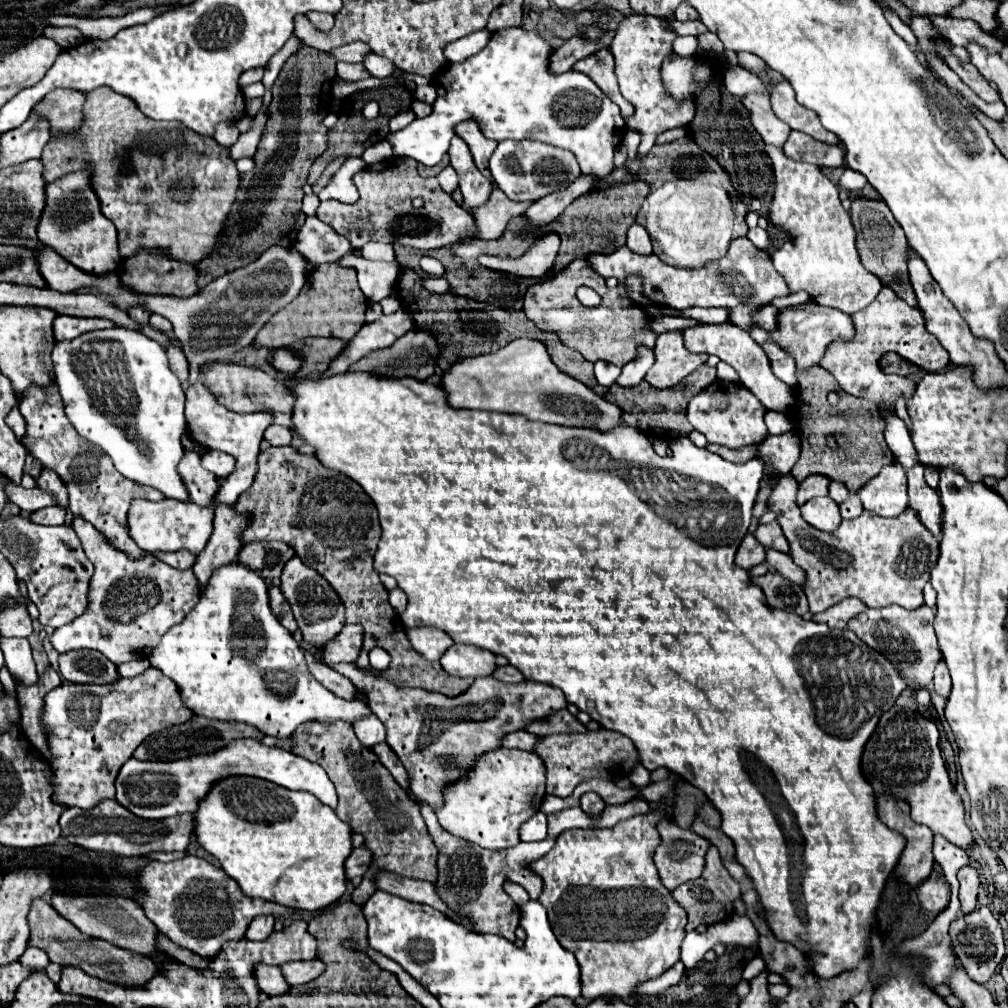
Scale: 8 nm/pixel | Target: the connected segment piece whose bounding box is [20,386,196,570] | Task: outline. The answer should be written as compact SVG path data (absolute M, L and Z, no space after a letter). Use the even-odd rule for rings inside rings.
M30 386L22 400L20 400L20 412L26 420L26 436L24 446L28 452L42 462L42 466L52 468L66 484L70 494L70 512L80 516L82 520L88 520L96 530L102 532L102 536L116 544L122 552L128 552L132 558L144 558L144 556L156 556L160 562L170 564L172 568L192 568L196 556L188 550L180 552L144 552L142 548L136 548L136 542L128 536L128 510L132 498L140 498L140 492L156 492L148 486L136 484L114 468L108 454L102 452L102 448L96 448L94 444L88 444L88 440L80 438L78 432L74 432L72 424L68 424L68 418L64 416L64 404L60 400L60 394L56 392L56 386L50 388L38 388ZM86 486L86 488L84 488Z

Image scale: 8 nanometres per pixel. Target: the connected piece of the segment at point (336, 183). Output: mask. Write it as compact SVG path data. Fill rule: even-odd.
M346 158L346 162L340 166L340 170L330 178L328 186L318 194L320 200L338 200L344 204L358 200L358 190L352 182L352 176L360 172L366 164L360 158Z

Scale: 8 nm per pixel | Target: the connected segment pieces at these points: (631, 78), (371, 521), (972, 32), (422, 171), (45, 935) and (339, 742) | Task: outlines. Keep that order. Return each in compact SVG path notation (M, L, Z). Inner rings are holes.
M630 14L618 24L616 36L610 44L610 52L616 58L616 76L620 82L620 92L634 106L634 114L626 120L626 130L640 132L642 136L642 142L638 146L638 158L650 152L650 148L656 144L658 132L678 128L680 124L676 122L682 122L682 126L686 126L694 118L694 104L690 100L686 102L672 100L664 92L660 80L662 60L672 52L674 38L676 34L668 30L664 20L648 14Z
M270 446L260 452L256 480L252 488L240 494L236 510L254 512L252 526L242 534L246 544L262 540L282 540L290 544L296 550L296 556L320 572L338 592L346 606L346 624L364 624L364 646L358 658L360 668L376 676L384 676L398 686L420 686L450 698L464 694L464 690L468 690L474 682L474 678L454 678L446 674L440 662L422 658L408 642L408 636L402 636L404 626L400 616L388 604L388 592L372 566L380 540L380 522L372 498L360 488L360 484L336 470L324 468L316 456L300 454L292 446ZM342 496L356 498L346 502ZM372 646L384 648L392 658L384 672L370 668L368 652Z
M928 16L928 20L942 34L942 38L946 38L954 46L966 46L968 42L976 42L990 52L998 52L1000 48L1004 48L1004 40L982 32L972 20L956 20L950 16Z
M444 154L444 158L433 167L424 166L421 163L418 163L418 173L422 177L436 176L441 170L446 168L450 163L448 154Z
M36 898L30 906L28 914L28 926L30 926L30 946L36 946L44 950L50 958L50 962L56 964L70 964L74 968L84 970L90 976L108 980L108 982L118 982L126 986L142 986L146 980L150 980L158 968L156 962L146 958L146 956L136 956L128 950L116 948L114 944L108 944L104 940L96 940L90 936L80 934L78 928L74 928L68 920L56 914L56 910L50 906L46 898Z
M338 722L336 726L322 724L304 724L296 728L292 738L292 752L302 756L314 764L320 764L338 792L336 814L346 820L354 832L360 832L366 838L366 848L374 852L374 862L362 884L354 888L352 902L362 906L374 892L374 878L380 870L394 872L406 878L420 878L428 882L436 882L436 846L426 830L426 824L420 816L420 806L414 798L404 792L392 774L378 762L376 754L370 748L364 748L356 738L350 724Z

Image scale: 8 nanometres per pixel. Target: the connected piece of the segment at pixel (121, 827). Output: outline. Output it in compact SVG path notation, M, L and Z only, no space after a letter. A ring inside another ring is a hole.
M102 800L92 810L66 808L60 816L60 826L62 826L62 836L70 844L78 844L86 850L96 850L116 856L144 856L148 852L162 852L160 854L162 862L184 858L188 852L174 852L174 850L186 850L190 844L190 836L194 834L192 814L180 814L164 820L144 820L132 816L116 800Z

